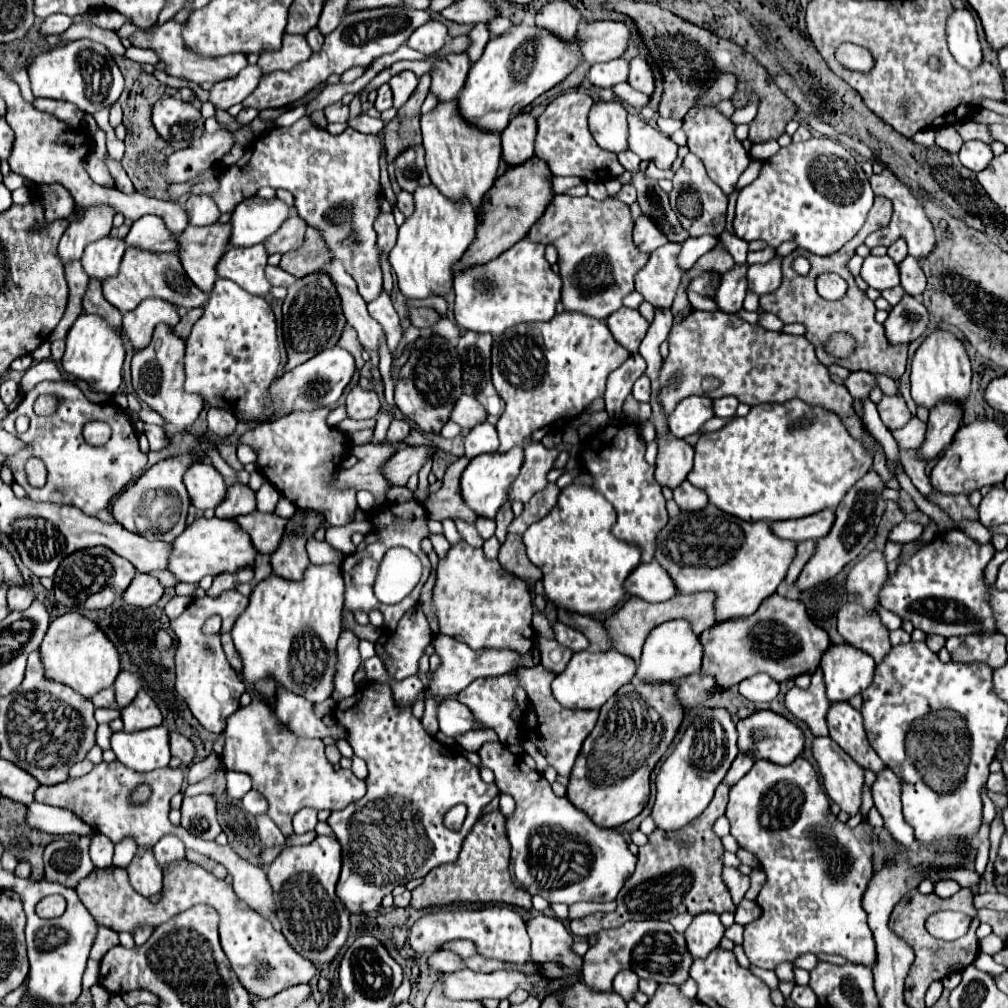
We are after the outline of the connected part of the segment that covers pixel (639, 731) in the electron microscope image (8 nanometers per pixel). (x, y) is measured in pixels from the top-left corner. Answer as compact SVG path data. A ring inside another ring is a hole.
M629 682L601 706L593 732L575 760L567 798L603 828L617 828L633 820L649 802L649 776L671 746L683 720L673 684Z

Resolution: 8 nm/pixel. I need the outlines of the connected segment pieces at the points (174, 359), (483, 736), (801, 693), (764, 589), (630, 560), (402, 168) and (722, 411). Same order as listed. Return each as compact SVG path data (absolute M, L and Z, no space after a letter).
M159 324L155 328L151 344L143 350L137 350L131 360L133 388L145 404L149 404L155 412L161 414L161 418L165 420L165 432L169 434L169 440L177 434L187 434L203 410L201 396L183 390L185 382L183 356L185 356L185 342L171 332L171 326Z
M491 728L471 730L456 739L456 743L469 752L477 752L485 742L489 741L499 741L496 732Z
M821 668L811 676L811 686L807 690L799 690L797 686L791 688L785 696L785 706L807 726L815 736L829 736L827 732L827 712L831 702L825 696L825 684Z
M707 504L699 512L681 512L677 518L671 518L667 526L659 532L655 560L665 566L675 586L683 594L711 590L717 594L717 622L751 616L765 598L775 594L777 586L785 580L787 568L795 558L797 544L773 534L769 522L743 522L735 516L729 516L717 510L713 504Z
M571 484L561 490L557 506L523 534L527 558L543 572L545 596L569 614L601 616L625 600L625 578L639 564L641 550L611 534L615 510L591 486Z
M423 146L407 148L395 164L395 178L405 192L415 192L419 186L429 186L429 176L425 170L425 150Z
M733 396L717 398L717 400L713 400L713 412L715 412L715 416L719 416L719 418L731 418L731 416L735 416L737 404L739 404L739 400L733 398Z

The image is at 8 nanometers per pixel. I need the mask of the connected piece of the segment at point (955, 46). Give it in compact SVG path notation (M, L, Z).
M955 10L947 20L947 42L953 58L967 70L975 70L983 62L983 52L969 10Z

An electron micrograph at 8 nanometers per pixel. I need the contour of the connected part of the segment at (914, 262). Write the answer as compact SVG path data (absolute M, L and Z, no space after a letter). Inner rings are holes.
M907 256L899 264L899 272L901 272L901 286L905 288L907 294L915 296L915 294L921 294L925 290L925 274L923 274L917 258Z

